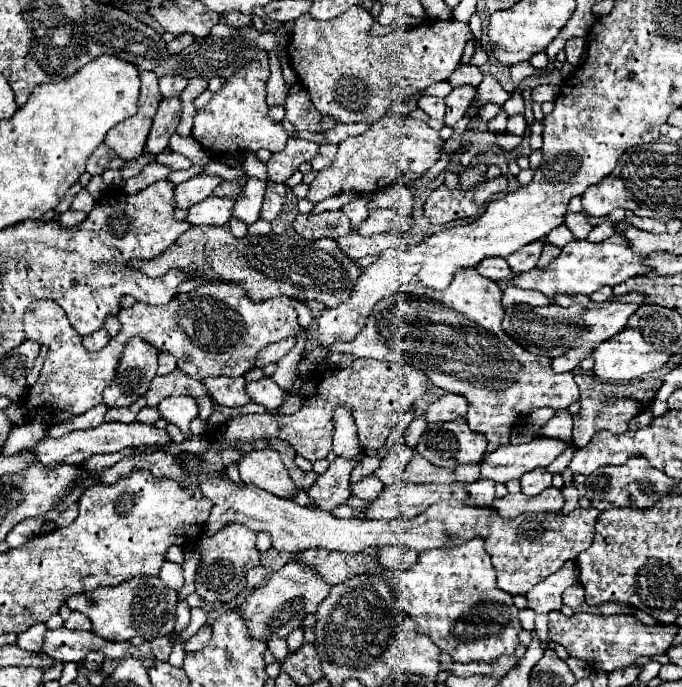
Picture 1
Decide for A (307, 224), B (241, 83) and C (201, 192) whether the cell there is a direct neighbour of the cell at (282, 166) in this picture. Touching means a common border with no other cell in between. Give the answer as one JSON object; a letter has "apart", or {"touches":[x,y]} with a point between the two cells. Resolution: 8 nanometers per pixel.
{"A":"apart","B":{"touches":[284,147]},"C":"apart"}

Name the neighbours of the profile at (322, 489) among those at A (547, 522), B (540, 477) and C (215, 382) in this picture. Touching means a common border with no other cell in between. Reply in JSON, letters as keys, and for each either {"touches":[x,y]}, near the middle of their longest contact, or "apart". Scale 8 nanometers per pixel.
{"A":{"touches":[320,509]},"B":"apart","C":"apart"}

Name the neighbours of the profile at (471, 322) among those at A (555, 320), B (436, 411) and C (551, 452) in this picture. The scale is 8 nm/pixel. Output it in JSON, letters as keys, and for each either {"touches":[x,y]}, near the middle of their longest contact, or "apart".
{"A":{"touches":[533,352]},"B":{"touches":[462,397]},"C":{"touches":[496,449]}}

